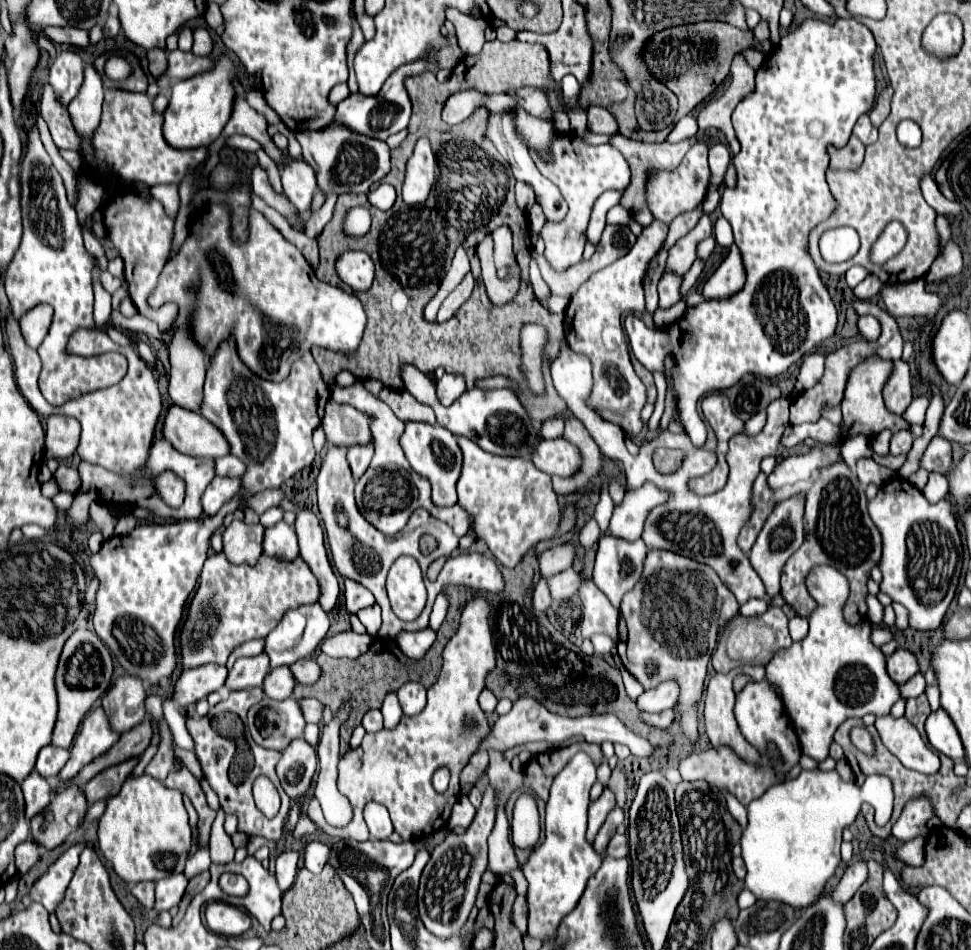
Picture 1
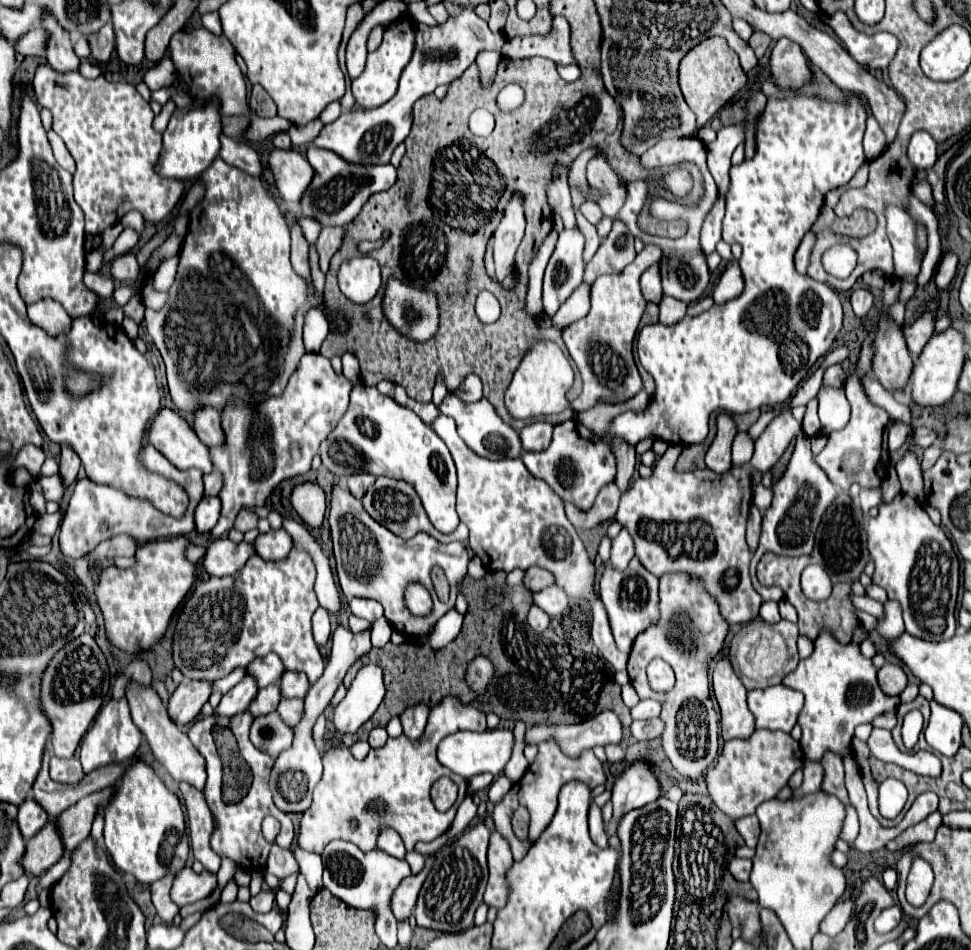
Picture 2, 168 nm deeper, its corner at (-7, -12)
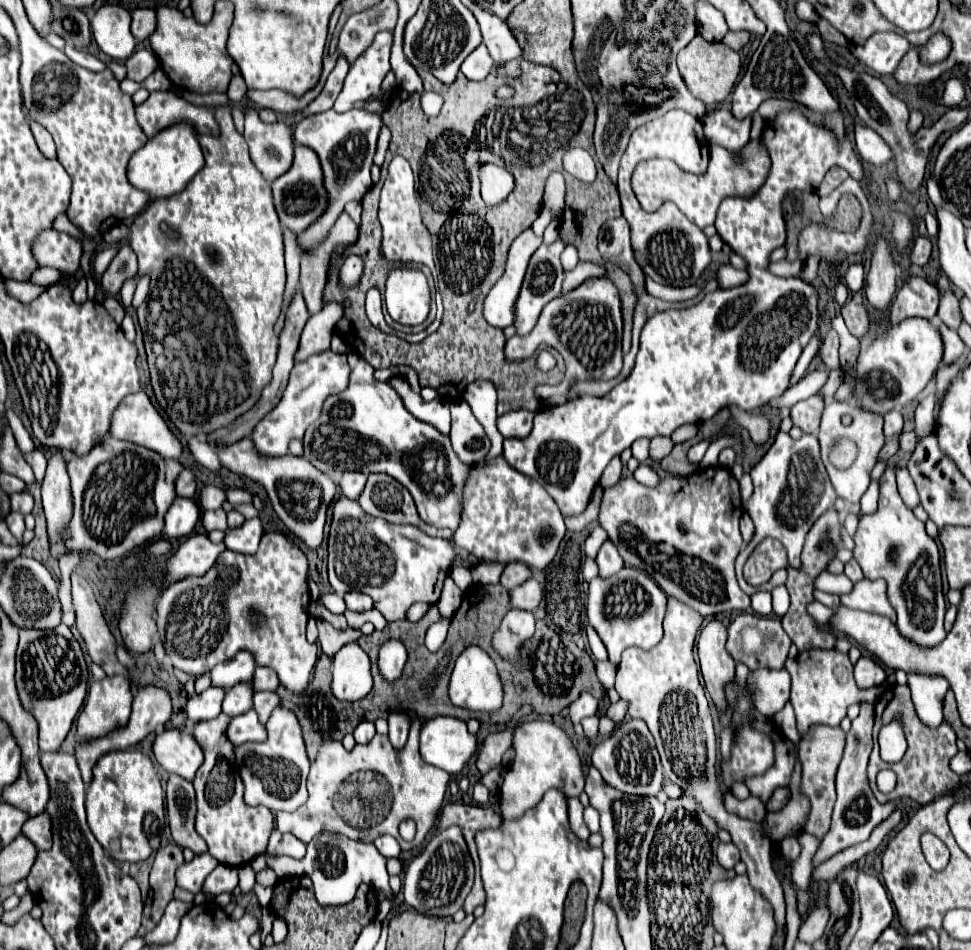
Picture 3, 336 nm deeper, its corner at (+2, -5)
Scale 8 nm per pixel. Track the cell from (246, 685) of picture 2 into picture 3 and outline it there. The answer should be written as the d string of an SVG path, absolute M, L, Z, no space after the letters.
M216 686L194 694L186 702L186 730L190 732L194 724L212 720L222 712L222 694L224 690L218 690Z

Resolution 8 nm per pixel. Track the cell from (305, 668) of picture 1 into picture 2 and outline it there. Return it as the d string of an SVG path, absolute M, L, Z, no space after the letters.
M285 671L281 679L281 695L283 697L297 697L305 699L311 683L305 673L295 673L295 671Z

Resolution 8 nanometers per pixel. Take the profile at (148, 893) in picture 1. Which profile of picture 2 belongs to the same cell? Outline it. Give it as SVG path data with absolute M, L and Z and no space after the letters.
M163 877L163 881L155 881L155 885L151 885L151 899L153 899L157 915L163 919L163 923L173 923L173 917L179 913L177 905L173 905L173 901L169 897L171 883L173 883L171 877Z

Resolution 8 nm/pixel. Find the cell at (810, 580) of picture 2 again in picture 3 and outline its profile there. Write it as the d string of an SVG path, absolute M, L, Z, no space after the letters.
M778 432L770 450L762 456L762 460L756 466L752 466L750 476L752 476L752 482L754 482L754 494L744 504L744 508L750 514L750 518L754 520L756 534L754 534L752 542L736 558L738 584L746 594L754 594L758 590L774 590L776 586L786 582L786 570L774 572L770 582L762 584L762 586L750 586L748 582L744 582L742 568L748 560L748 556L752 554L752 550L768 536L776 538L782 544L786 544L788 564L792 568L798 566L800 550L804 546L804 538L806 538L810 526L818 520L820 514L824 514L828 508L832 508L832 504L836 500L834 488L828 480L826 468L824 468L822 458L820 458L820 444L818 444L816 434L804 434L802 438L794 440L794 438L790 438L790 434Z

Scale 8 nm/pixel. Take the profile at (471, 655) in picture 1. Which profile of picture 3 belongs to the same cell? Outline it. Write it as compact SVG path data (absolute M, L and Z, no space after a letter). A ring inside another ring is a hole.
M422 720L412 722L410 738L404 750L394 750L388 742L388 736L378 734L370 744L354 746L352 752L346 752L340 742L324 742L320 746L316 764L312 764L308 774L308 802L296 812L278 812L278 830L290 832L306 844L322 830L328 830L358 842L374 842L378 836L390 834L398 840L402 850L420 846L426 834L434 828L450 780L448 772L422 762L418 754L420 726ZM406 818L416 822L416 836L412 842L402 840L398 834L398 824Z

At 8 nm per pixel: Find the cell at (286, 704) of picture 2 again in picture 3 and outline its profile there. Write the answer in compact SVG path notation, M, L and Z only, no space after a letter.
M256 692L252 696L252 702L254 702L254 710L258 714L258 720L262 724L266 724L266 718L278 706L278 694L274 694L274 692Z

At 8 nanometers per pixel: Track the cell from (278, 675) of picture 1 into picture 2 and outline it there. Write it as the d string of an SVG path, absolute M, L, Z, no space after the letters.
M269 685L265 689L259 689L255 701L251 703L251 713L255 713L255 717L259 715L267 715L271 711L277 711L277 705L281 701L281 693L279 693L279 685Z

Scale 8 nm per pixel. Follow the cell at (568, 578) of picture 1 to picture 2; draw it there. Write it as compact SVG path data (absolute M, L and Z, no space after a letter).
M551 585L551 587L535 593L533 595L533 601L543 611L547 611L549 617L563 615L567 611L567 607L569 607L569 595L561 587L557 587L557 585Z

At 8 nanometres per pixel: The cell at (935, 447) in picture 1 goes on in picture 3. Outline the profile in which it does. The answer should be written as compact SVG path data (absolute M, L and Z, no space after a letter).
M904 430L899 435L898 446L900 446L900 450L904 450L904 452L912 452L912 450L916 448L917 443L918 440L914 430Z

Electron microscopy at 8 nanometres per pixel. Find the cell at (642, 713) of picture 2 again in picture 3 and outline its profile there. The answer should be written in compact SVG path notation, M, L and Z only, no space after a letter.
M622 700L616 702L616 704L610 704L608 710L606 710L606 716L608 716L610 720L614 720L614 722L622 722L624 716L626 716L626 704L624 704Z

